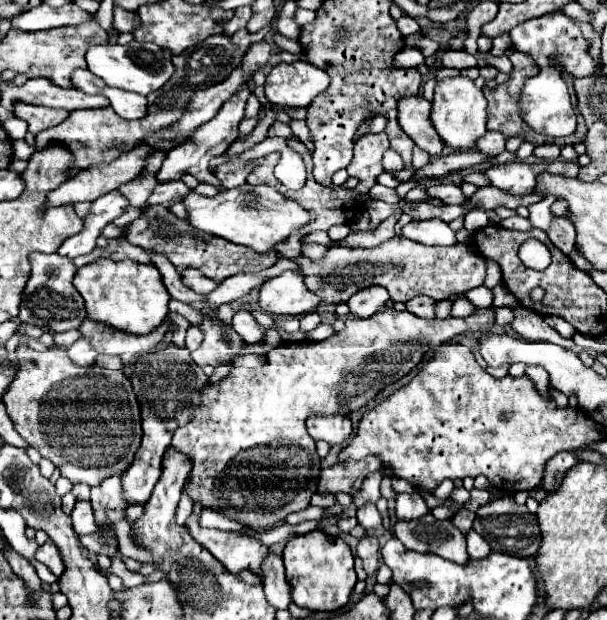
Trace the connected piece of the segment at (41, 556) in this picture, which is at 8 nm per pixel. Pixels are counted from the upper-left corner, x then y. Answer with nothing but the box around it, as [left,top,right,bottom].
[36,540,64,576]

